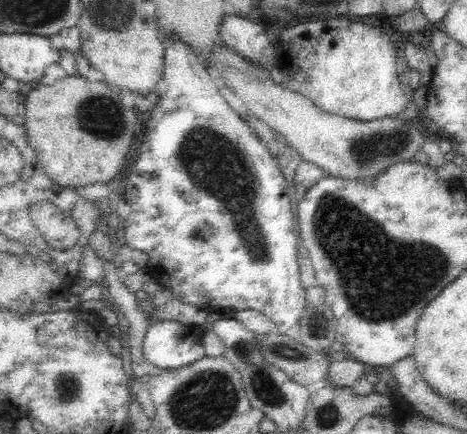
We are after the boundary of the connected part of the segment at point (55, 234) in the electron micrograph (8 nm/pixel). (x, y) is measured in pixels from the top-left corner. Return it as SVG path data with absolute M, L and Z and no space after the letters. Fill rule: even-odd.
M51 202L33 203L29 214L34 226L41 229L43 239L51 250L69 251L82 236L71 214L61 212Z

